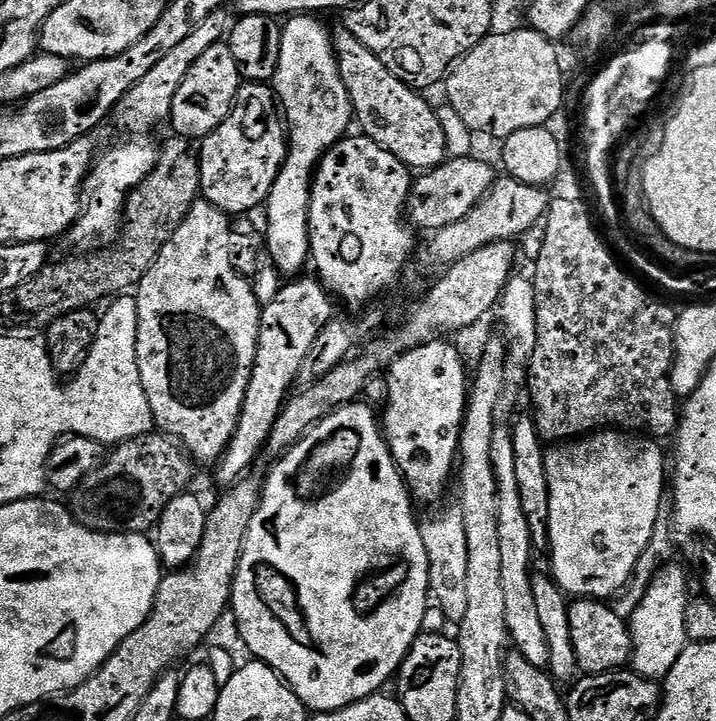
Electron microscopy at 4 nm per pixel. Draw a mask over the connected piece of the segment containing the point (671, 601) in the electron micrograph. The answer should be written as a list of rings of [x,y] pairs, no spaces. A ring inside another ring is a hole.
[[[668,561],[655,572],[647,592],[628,621],[632,634],[630,662],[633,671],[647,680],[658,682],[668,676],[682,650],[690,643],[686,630],[686,608],[690,599],[688,576],[677,562]]]

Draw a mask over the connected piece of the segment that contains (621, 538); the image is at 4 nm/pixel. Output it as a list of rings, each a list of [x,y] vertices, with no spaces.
[[[597,430],[579,438],[553,443],[545,451],[550,486],[550,575],[569,597],[608,602],[627,587],[635,563],[646,550],[654,532],[659,503],[666,499],[664,452],[656,444],[659,443],[655,439],[627,430]]]

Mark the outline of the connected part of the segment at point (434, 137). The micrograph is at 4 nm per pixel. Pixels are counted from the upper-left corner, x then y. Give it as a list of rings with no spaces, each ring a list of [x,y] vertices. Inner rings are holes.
[[[347,26],[332,32],[332,46],[336,49],[336,61],[340,64],[340,77],[346,86],[346,94],[352,103],[355,123],[359,131],[378,142],[394,158],[398,158],[410,170],[437,168],[449,159],[446,135],[437,109],[423,100],[417,89],[408,87],[398,79]],[[420,168],[420,169],[416,169]]]

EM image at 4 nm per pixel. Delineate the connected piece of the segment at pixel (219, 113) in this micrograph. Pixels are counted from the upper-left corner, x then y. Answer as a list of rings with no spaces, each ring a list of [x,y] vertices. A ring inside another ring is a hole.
[[[228,43],[210,46],[210,50],[206,50],[206,54],[202,54],[202,58],[194,62],[194,66],[190,66],[190,74],[186,74],[182,86],[178,86],[178,94],[174,94],[171,131],[193,142],[203,141],[205,136],[209,136],[232,113],[232,104],[240,92],[241,83],[238,64]]]

